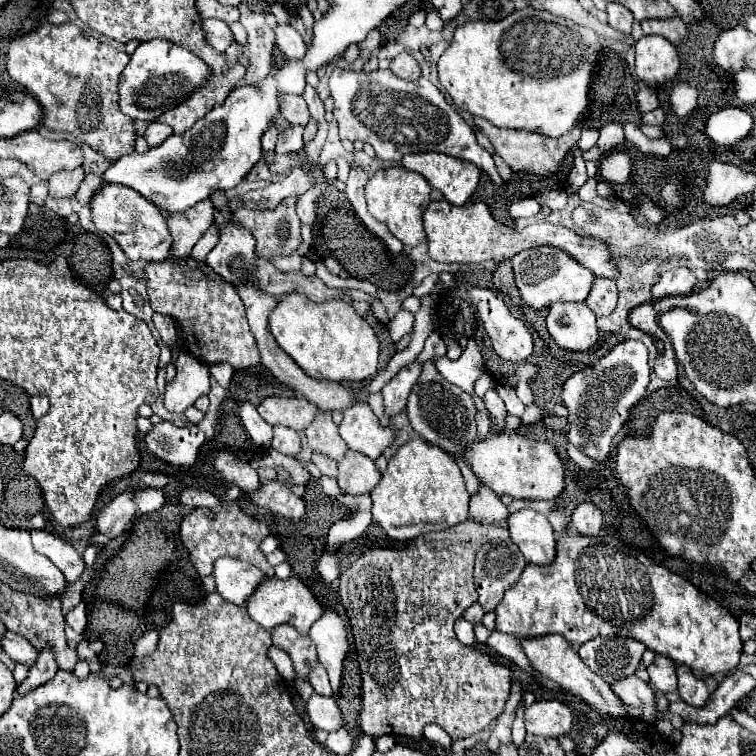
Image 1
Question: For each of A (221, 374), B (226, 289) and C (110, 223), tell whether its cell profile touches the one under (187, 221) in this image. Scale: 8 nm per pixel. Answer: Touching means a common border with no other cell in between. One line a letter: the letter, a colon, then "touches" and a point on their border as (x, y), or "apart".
A: apart
B: touches (179, 257)
C: touches (170, 235)

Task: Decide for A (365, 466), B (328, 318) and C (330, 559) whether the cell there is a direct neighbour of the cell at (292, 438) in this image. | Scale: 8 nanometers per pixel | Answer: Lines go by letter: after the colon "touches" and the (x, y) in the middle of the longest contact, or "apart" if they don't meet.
A: apart
B: apart
C: apart

